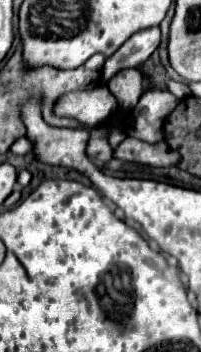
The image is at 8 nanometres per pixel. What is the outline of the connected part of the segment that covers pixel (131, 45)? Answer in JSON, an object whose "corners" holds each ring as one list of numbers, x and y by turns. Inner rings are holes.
{"corners":[[147,28,133,34,113,56,105,60,103,80,109,82,119,70,141,66,157,50,159,42,161,42,159,28]]}

